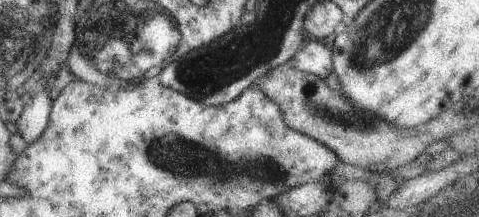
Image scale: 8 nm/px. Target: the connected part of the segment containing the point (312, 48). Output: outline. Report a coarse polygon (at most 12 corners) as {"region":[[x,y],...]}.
{"region":[[306,40],[286,65],[324,79],[332,73],[325,41]]}

